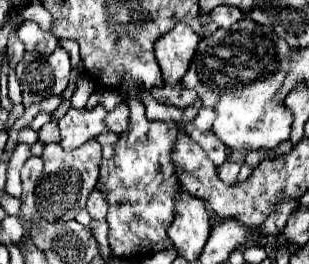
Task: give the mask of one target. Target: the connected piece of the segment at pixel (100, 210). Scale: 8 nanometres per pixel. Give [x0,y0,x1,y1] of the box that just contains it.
[87,188,109,220]

